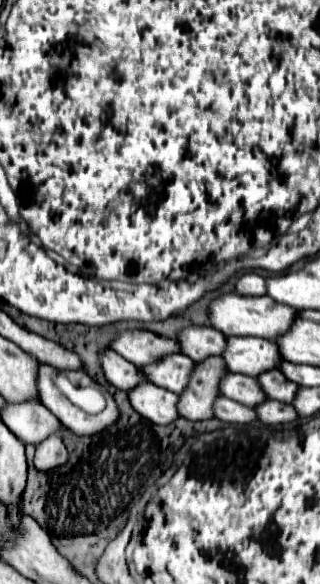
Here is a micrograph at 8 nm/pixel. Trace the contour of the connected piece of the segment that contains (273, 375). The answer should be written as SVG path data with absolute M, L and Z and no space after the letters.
M276 369L264 371L256 379L258 379L262 391L266 393L266 397L282 401L282 403L292 403L292 393L296 393L298 385L288 381L280 371L276 371Z

